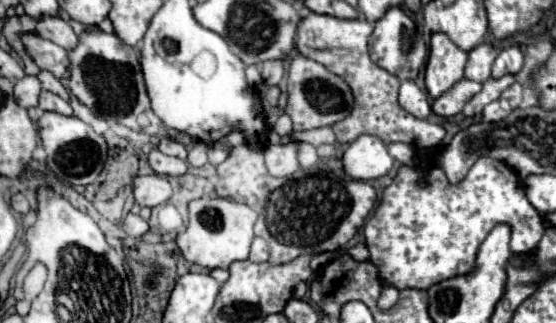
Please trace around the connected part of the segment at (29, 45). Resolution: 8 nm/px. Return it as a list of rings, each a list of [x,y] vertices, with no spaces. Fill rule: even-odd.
[[[23,32],[21,42],[27,54],[35,60],[41,70],[49,70],[57,78],[67,78],[67,50],[55,46],[55,42],[41,38],[35,32]]]

